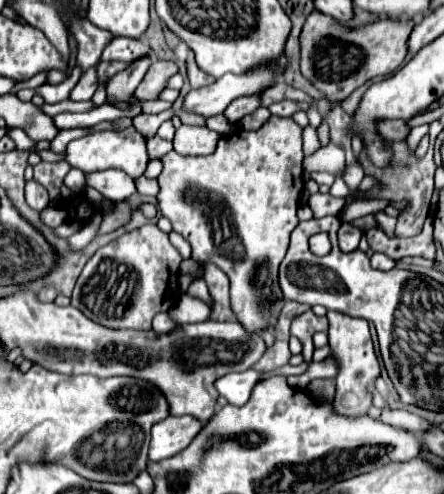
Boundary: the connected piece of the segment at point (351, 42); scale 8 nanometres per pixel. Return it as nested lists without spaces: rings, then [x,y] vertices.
[[[314,11],[308,15],[300,33],[300,71],[302,75],[334,105],[346,99],[356,87],[374,77],[394,73],[406,57],[406,41],[412,31],[412,23],[376,19],[368,27],[356,27],[356,31],[344,31],[336,27],[336,19]]]

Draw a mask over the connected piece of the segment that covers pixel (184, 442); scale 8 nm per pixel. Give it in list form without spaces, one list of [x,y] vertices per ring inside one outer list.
[[[168,415],[164,421],[152,427],[150,441],[150,461],[162,461],[172,455],[178,455],[190,445],[196,433],[202,429],[202,423],[192,415]]]

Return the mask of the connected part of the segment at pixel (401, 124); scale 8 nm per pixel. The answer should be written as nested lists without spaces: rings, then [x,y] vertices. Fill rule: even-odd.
[[[384,121],[380,125],[380,131],[382,131],[386,141],[396,141],[398,143],[398,141],[406,141],[406,137],[412,131],[412,127],[408,127],[406,121],[388,121],[388,123]]]

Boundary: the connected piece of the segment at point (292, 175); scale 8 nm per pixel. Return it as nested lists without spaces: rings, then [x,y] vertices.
[[[270,117],[258,131],[244,131],[238,129],[230,135],[224,135],[218,145],[216,151],[212,155],[198,155],[198,157],[182,157],[176,151],[170,151],[168,155],[162,157],[164,169],[158,177],[160,183],[160,193],[158,193],[158,207],[162,211],[162,215],[172,223],[174,231],[178,231],[192,247],[192,259],[200,261],[210,261],[214,265],[218,265],[228,277],[230,277],[230,299],[232,299],[232,311],[236,313],[238,321],[248,329],[248,331],[260,331],[264,327],[272,327],[276,323],[276,317],[284,305],[282,299],[282,291],[278,285],[278,265],[282,263],[286,249],[288,249],[288,241],[290,241],[290,233],[292,229],[298,225],[298,205],[300,205],[300,191],[304,189],[304,169],[302,169],[302,127],[296,125],[290,117]]]

